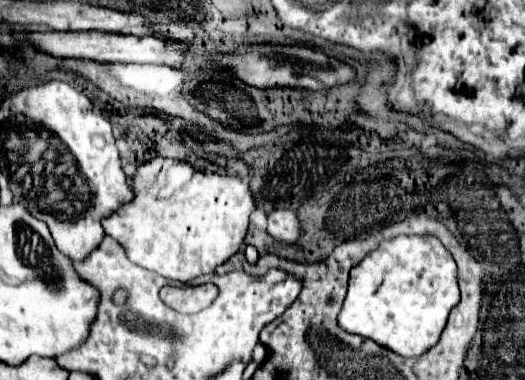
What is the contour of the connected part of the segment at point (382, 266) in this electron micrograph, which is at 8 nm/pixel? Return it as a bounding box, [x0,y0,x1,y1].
[338,235,460,357]

